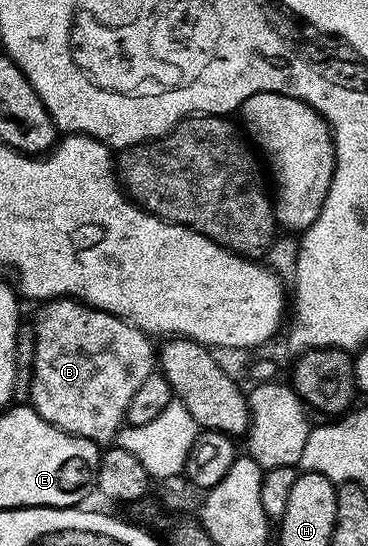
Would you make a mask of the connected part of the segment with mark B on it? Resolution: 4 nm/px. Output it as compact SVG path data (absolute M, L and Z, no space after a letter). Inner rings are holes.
M72 297L45 301L32 324L35 340L35 362L30 370L31 407L39 416L64 432L86 437L99 444L109 443L124 422L130 400L139 386L156 368L156 348L147 333L118 319L116 315L90 307Z

